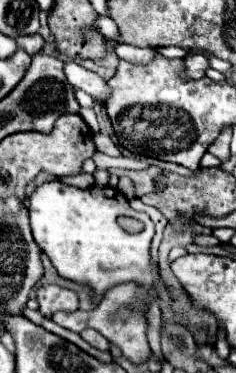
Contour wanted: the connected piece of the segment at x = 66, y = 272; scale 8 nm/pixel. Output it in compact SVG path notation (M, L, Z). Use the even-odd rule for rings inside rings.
M50 181L34 189L30 195L30 221L32 233L40 249L50 257L58 275L74 283L94 289L96 303L102 301L106 291L124 281L136 281L150 289L150 299L154 293L160 295L162 321L174 321L170 309L170 299L162 285L158 269L150 261L150 241L154 237L154 223L146 213L138 213L128 205L128 199L112 187L88 187L78 189L64 185L60 181ZM120 215L140 219L146 227L138 235L128 235L116 219Z

